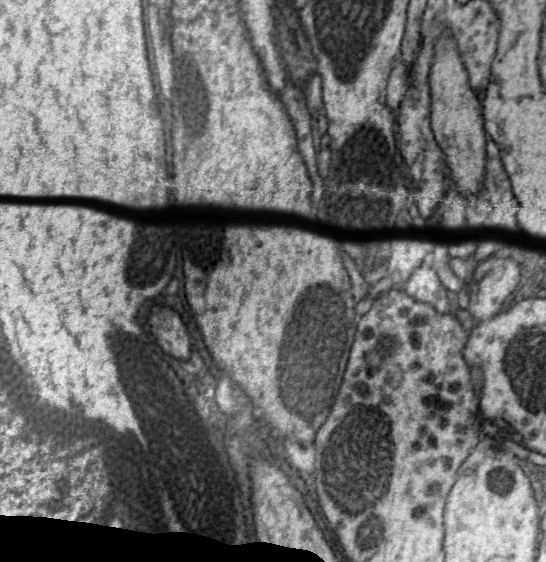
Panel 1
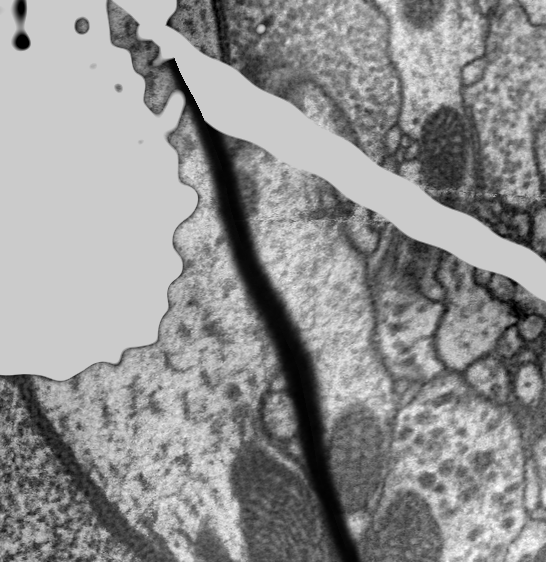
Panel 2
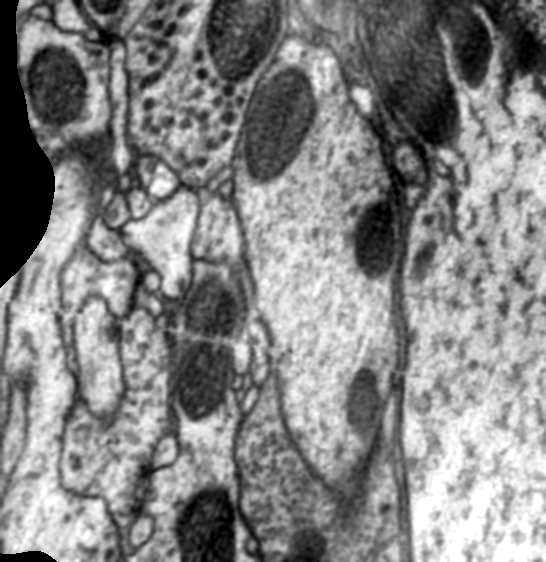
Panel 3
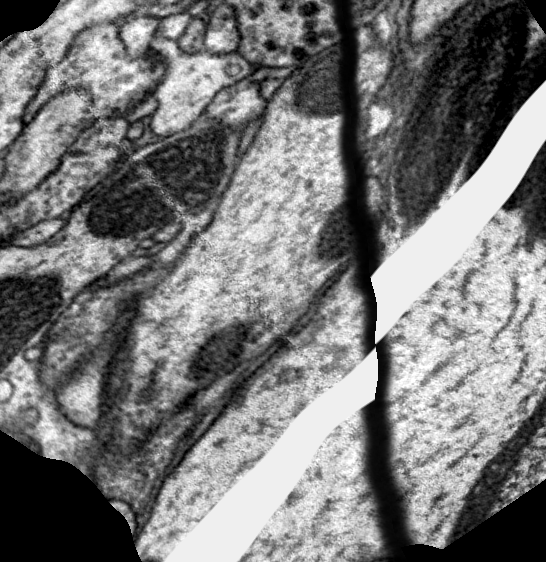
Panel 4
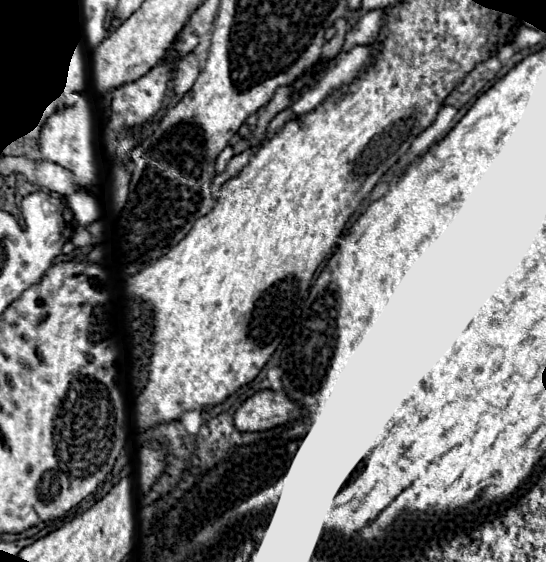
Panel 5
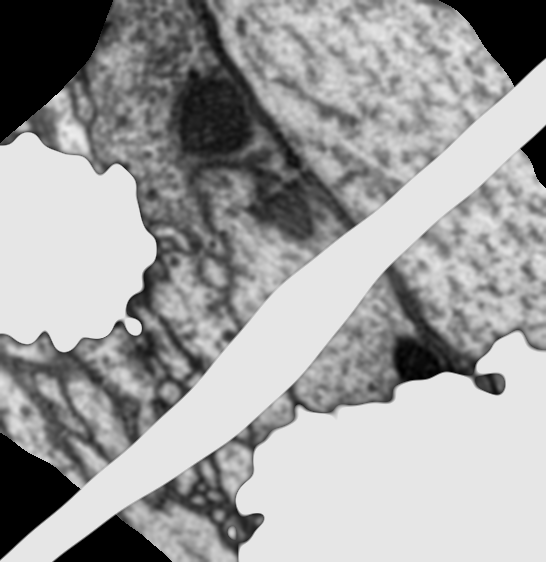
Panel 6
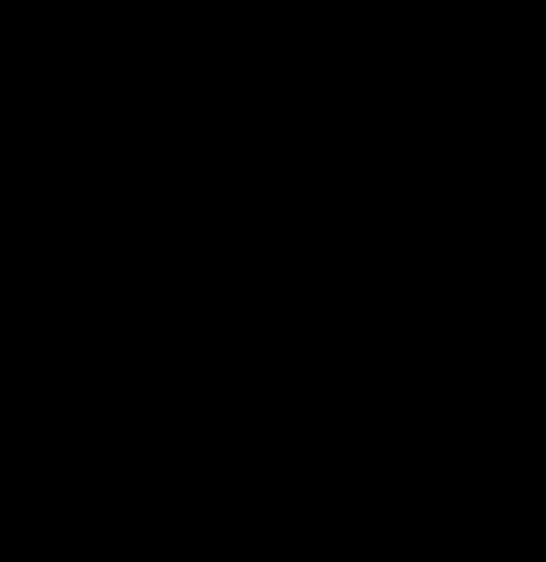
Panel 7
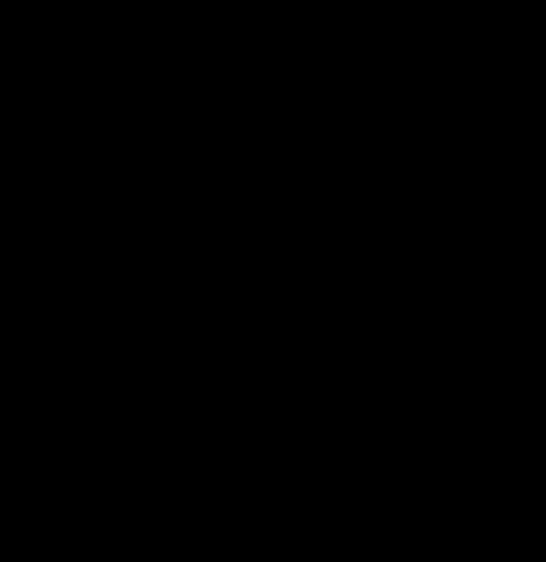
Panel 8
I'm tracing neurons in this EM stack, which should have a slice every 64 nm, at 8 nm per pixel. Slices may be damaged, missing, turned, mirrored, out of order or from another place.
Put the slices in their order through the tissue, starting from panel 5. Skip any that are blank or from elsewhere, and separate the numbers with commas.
5, 1, 4, 3, 2, 6

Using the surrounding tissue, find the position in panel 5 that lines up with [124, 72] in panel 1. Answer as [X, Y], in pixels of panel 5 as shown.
[437, 178]

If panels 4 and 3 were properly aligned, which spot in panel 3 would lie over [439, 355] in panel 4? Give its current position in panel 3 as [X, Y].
[521, 247]

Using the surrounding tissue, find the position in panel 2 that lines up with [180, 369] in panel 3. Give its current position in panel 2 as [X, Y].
[472, 157]

